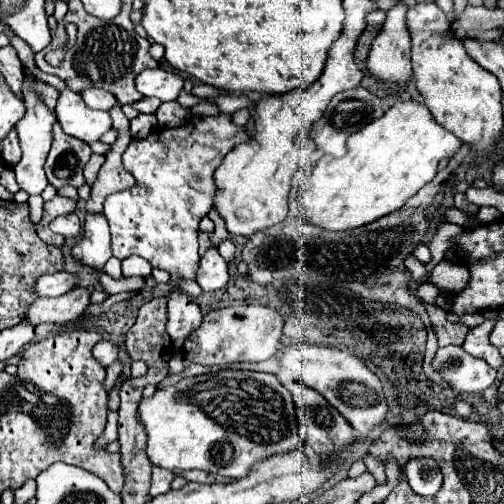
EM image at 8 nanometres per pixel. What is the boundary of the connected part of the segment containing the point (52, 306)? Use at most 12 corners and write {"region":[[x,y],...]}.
{"region":[[87,289],[35,299],[25,313],[33,327],[67,325],[89,307]]}

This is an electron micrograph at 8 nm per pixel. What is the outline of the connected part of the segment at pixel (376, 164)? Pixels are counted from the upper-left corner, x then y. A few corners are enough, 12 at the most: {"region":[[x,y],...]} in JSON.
{"region":[[405,99],[299,187],[325,231],[405,205],[463,143]]}

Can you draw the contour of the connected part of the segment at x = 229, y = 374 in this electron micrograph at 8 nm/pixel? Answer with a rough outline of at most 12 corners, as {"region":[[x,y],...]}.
{"region":[[271,373],[141,399],[147,457],[239,479],[301,427]]}

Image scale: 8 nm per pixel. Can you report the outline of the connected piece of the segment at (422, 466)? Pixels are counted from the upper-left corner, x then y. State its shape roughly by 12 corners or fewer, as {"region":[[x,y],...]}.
{"region":[[411,459],[405,467],[411,489],[435,495],[443,481],[435,459]]}

